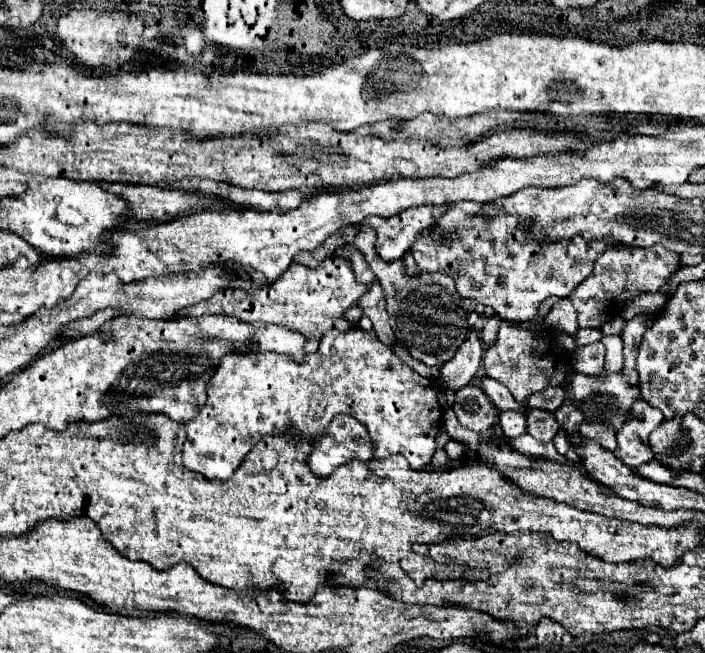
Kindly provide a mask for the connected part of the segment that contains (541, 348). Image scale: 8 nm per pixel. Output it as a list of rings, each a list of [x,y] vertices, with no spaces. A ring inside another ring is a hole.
[[[501,321],[495,345],[485,349],[483,357],[483,371],[491,379],[497,379],[503,383],[515,401],[519,405],[527,407],[527,399],[533,393],[539,393],[547,387],[559,387],[567,379],[567,367],[569,367],[569,355],[567,349],[563,349],[557,341],[557,333],[553,329],[523,329],[521,325],[515,325],[513,321]]]

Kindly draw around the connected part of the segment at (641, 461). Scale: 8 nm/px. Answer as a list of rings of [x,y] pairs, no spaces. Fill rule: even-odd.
[[[639,399],[635,401],[631,409],[631,419],[625,423],[625,427],[617,433],[617,449],[613,451],[615,457],[619,457],[627,467],[637,469],[639,465],[645,465],[653,461],[649,435],[655,427],[663,423],[663,413],[655,407],[651,407],[647,401]]]

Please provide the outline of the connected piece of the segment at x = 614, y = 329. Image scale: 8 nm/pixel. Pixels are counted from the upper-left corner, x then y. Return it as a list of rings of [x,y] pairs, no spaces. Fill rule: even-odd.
[[[618,316],[618,318],[608,321],[600,327],[602,333],[607,336],[620,336],[623,328],[625,327],[627,320],[624,317]]]

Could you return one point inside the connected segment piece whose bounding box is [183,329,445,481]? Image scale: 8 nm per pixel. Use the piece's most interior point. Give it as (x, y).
(249, 398)

